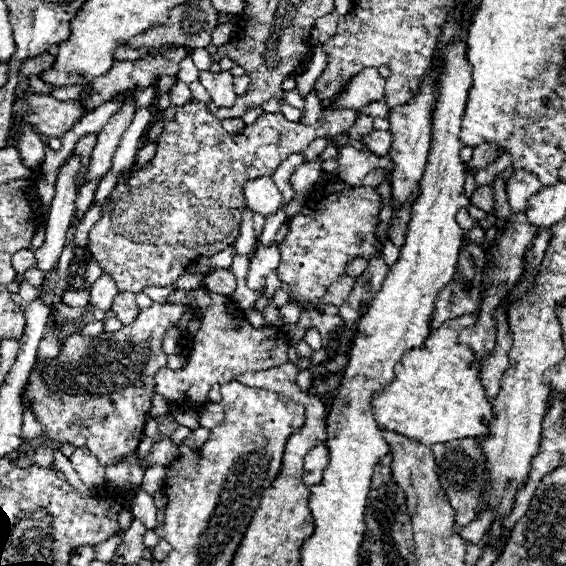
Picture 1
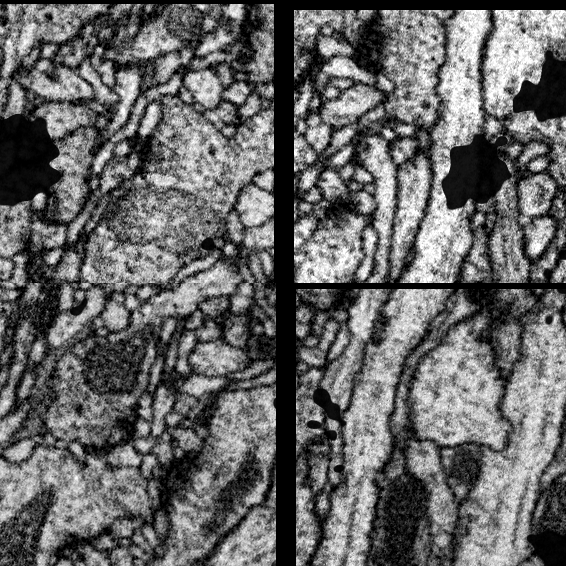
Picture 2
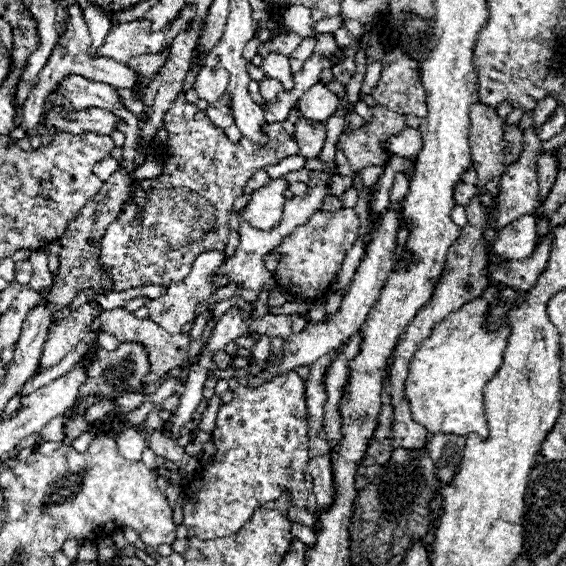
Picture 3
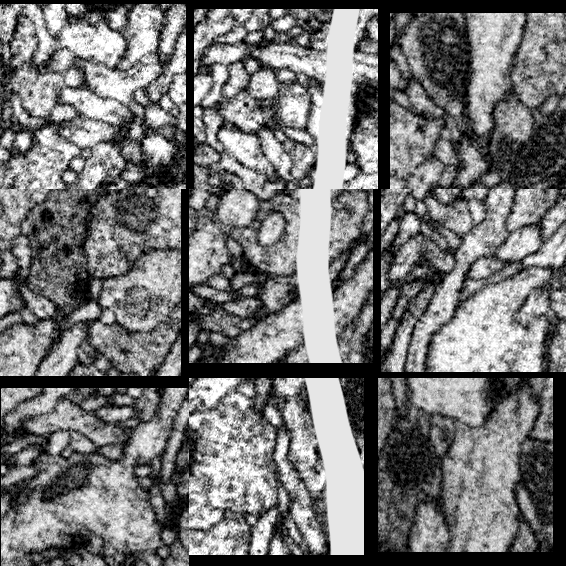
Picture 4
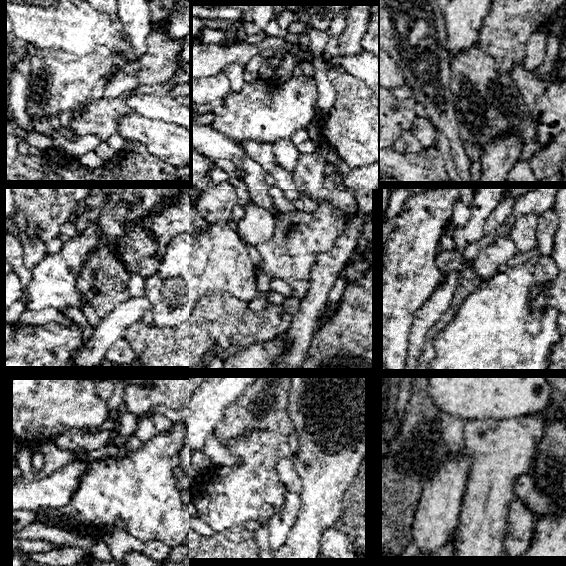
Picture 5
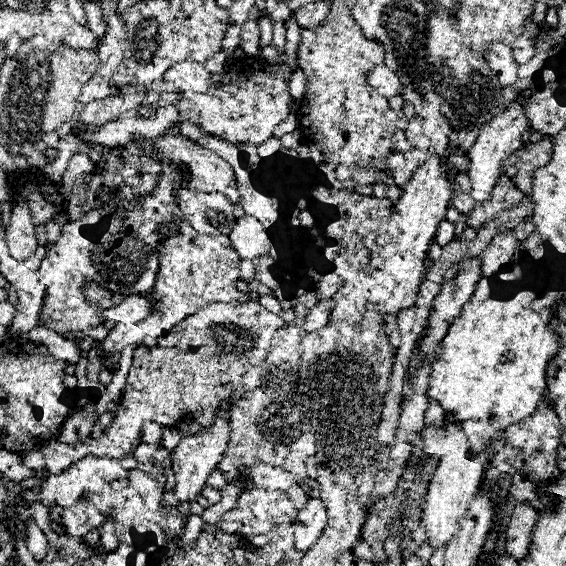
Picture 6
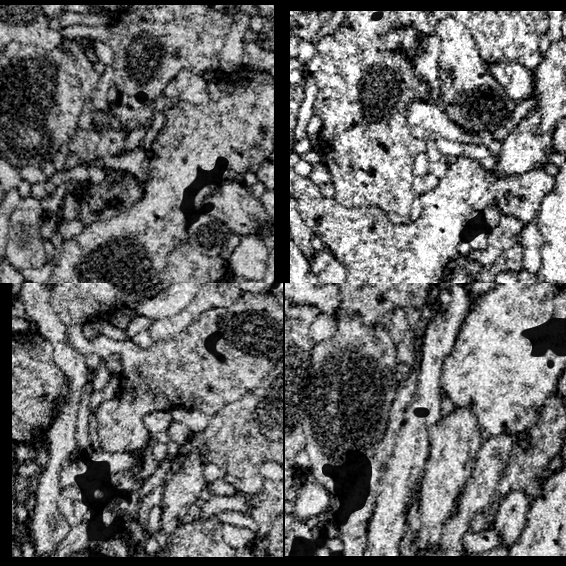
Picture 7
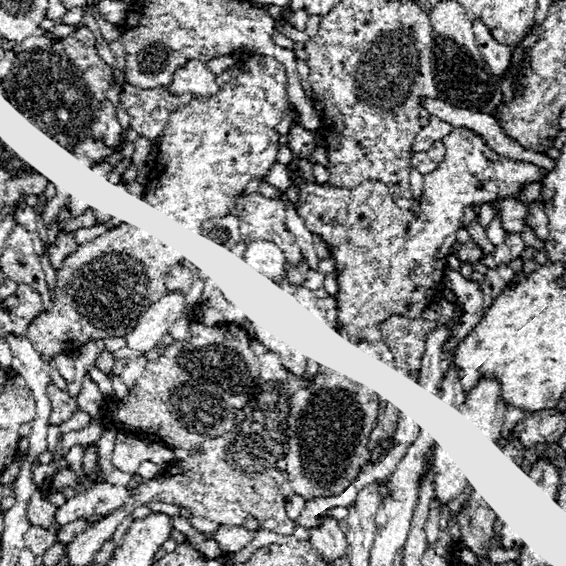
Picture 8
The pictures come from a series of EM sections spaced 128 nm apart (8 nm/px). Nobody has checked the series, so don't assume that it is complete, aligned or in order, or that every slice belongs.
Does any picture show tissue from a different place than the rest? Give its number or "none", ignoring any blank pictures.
none

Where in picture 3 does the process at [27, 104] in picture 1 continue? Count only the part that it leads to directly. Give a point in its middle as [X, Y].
[99, 121]

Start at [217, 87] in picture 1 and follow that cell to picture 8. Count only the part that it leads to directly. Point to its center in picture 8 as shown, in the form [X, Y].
[194, 78]

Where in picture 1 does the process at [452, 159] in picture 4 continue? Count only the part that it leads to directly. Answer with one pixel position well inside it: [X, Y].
[380, 142]

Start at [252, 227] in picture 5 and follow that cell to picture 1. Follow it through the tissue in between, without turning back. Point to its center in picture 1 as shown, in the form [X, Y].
[262, 197]

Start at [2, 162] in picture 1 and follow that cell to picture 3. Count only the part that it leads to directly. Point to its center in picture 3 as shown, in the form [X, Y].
[72, 55]

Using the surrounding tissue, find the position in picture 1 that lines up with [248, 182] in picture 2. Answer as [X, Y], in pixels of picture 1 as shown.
[258, 178]

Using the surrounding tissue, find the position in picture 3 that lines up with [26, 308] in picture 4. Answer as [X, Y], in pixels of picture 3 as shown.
[59, 309]

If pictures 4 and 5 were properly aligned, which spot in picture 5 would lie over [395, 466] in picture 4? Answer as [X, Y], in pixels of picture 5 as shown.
[396, 469]

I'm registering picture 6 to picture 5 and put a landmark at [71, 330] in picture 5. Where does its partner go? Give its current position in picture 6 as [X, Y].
[74, 346]

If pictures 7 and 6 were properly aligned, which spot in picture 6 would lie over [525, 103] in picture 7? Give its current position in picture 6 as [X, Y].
[510, 89]

